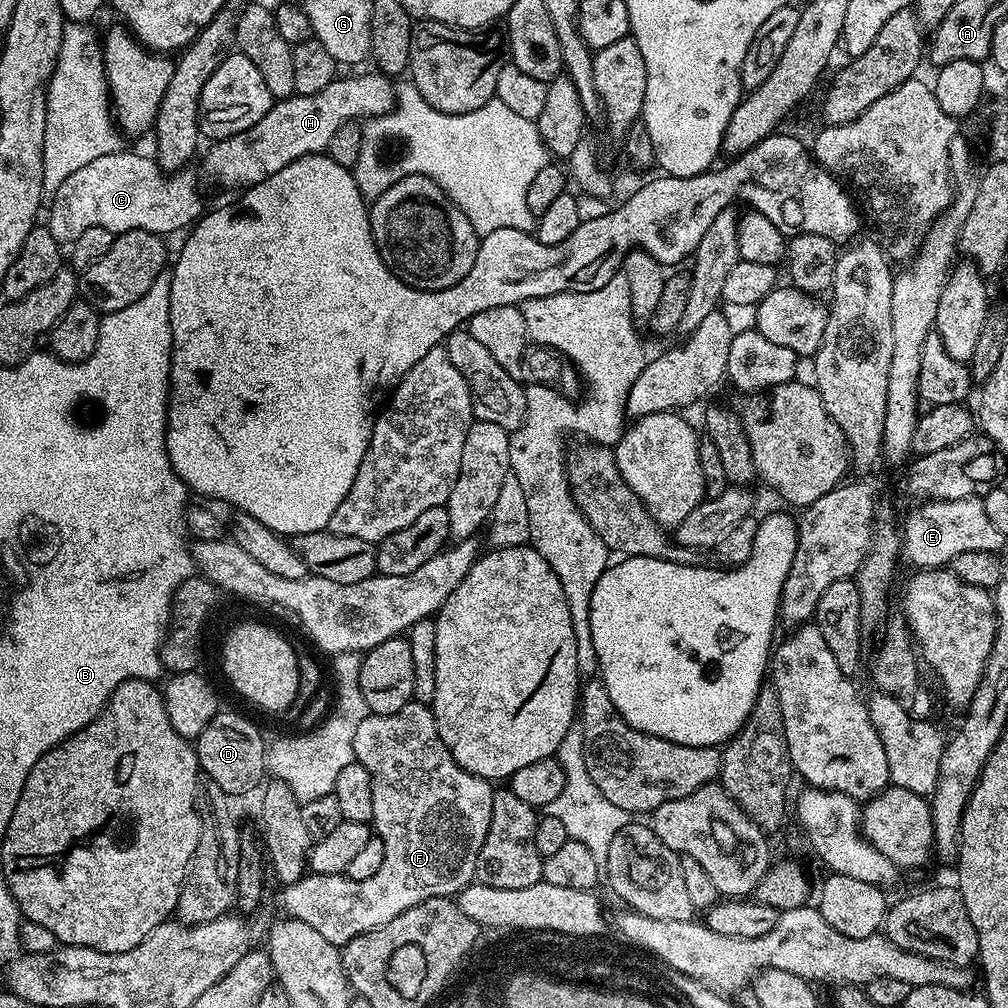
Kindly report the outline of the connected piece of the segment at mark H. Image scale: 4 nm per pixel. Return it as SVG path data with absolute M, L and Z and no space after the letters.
M371 71L365 76L341 75L318 94L295 95L286 100L275 101L270 111L257 124L250 126L250 130L242 130L207 145L208 153L204 156L205 174L224 188L251 188L253 184L270 178L270 174L278 174L282 166L290 166L290 162L298 158L323 153L330 138L338 134L343 124L356 122L361 118L385 116L395 105L396 88L383 72Z

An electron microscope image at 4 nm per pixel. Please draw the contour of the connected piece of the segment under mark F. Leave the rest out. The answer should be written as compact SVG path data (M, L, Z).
M413 702L402 706L402 710L389 716L365 715L363 722L358 726L358 734L354 734L354 754L356 755L355 763L366 766L366 770L370 770L370 782L374 782L374 814L371 823L374 825L375 835L382 838L382 846L386 846L386 858L382 858L382 867L378 870L378 874L374 874L374 878L366 878L365 880L352 880L347 874L338 876L305 874L298 882L287 885L283 889L284 893L280 896L285 910L288 911L285 913L291 919L306 922L306 926L314 926L314 930L318 930L318 934L322 934L322 938L326 938L326 942L337 946L348 944L358 934L369 932L390 922L390 918L398 918L398 914L402 914L402 910L410 910L410 906L418 906L418 902L426 902L426 898L455 897L466 885L473 883L476 880L478 850L482 850L482 842L486 842L486 834L490 830L492 793L494 791L493 781L483 780L481 776L470 774L454 762L450 750L446 750L446 742L442 742L442 738L438 734L436 719L431 707L427 704Z

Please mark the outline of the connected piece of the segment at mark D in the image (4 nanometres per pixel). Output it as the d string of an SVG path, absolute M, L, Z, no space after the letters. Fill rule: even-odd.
M217 711L206 730L195 737L194 747L201 773L214 778L214 782L222 786L229 798L236 798L251 788L261 787L260 779L266 776L266 740L264 744L259 726L254 721L247 720L242 713Z

